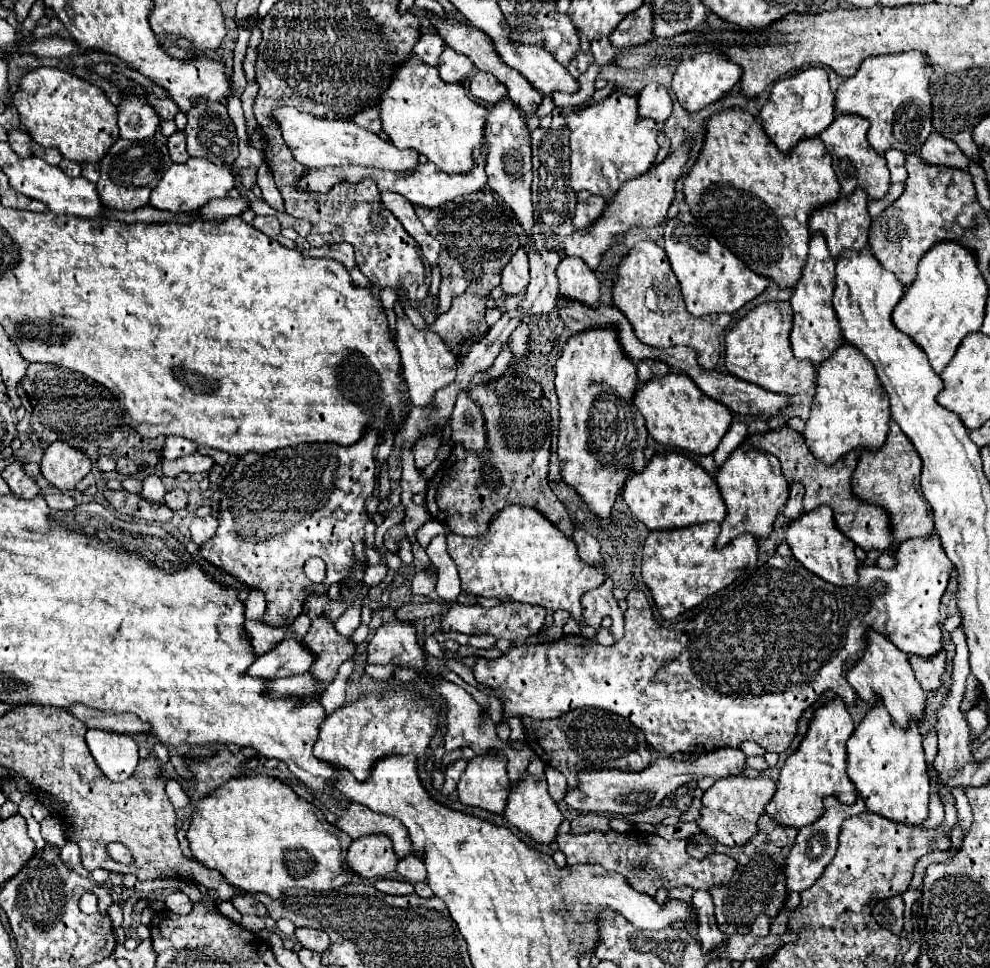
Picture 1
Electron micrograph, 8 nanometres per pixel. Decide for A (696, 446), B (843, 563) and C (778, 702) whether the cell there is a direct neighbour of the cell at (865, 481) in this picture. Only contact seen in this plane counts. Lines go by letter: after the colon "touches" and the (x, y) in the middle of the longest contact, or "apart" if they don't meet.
A: apart
B: apart
C: touches (916, 537)

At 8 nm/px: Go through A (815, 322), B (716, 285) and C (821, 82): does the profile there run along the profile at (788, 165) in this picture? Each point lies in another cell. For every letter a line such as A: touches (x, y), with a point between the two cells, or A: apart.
A: touches (805, 262)
B: touches (738, 257)
C: touches (775, 144)

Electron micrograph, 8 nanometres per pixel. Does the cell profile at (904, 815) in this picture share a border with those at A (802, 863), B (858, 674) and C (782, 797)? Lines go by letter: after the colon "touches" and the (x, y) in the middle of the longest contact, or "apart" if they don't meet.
A: touches (863, 800)
B: touches (891, 717)
C: touches (846, 763)

